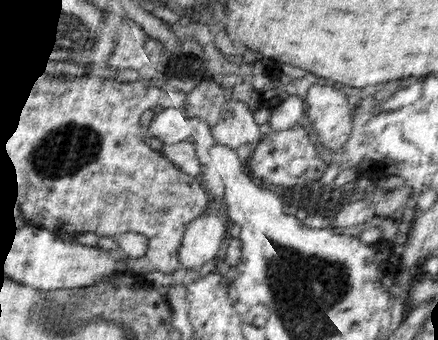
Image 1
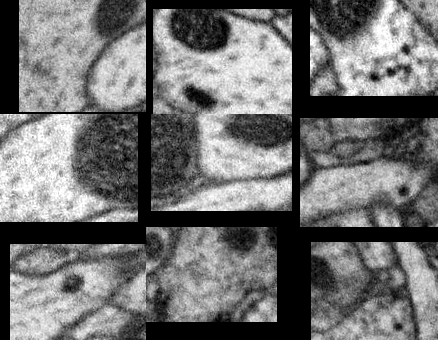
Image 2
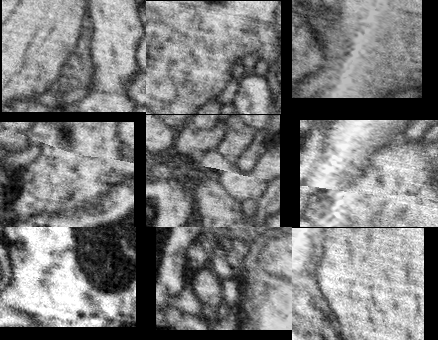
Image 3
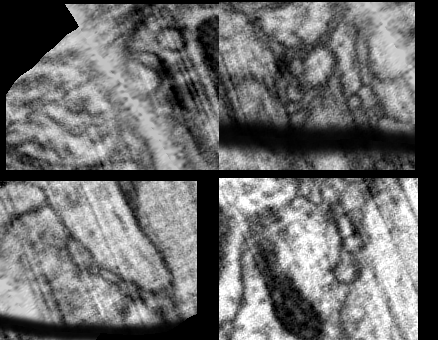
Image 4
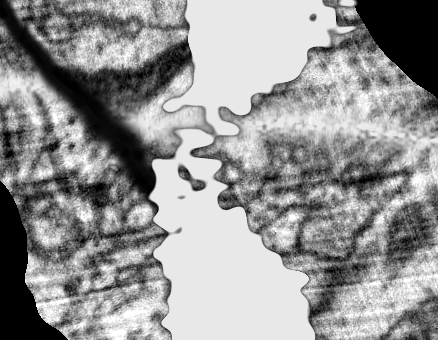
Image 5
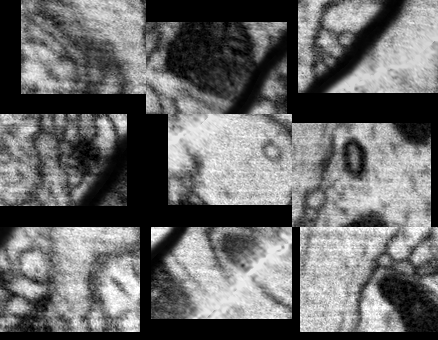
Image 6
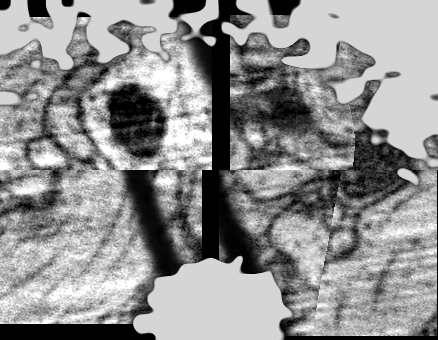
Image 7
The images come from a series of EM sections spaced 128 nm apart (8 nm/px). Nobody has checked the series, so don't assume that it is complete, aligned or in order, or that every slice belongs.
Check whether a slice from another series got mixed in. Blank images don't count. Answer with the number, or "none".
2

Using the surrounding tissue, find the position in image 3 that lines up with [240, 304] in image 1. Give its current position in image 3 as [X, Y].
[100, 188]

